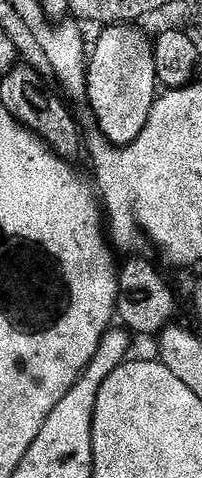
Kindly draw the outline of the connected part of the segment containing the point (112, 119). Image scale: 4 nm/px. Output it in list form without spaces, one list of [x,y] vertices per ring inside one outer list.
[[[112,23],[110,25],[104,26],[102,28],[103,31],[99,36],[95,39],[95,48],[90,48],[89,54],[85,59],[85,103],[86,106],[91,106],[91,115],[95,118],[95,123],[97,126],[98,134],[102,135],[104,139],[107,140],[108,143],[112,145],[122,145],[125,143],[131,142],[132,139],[135,138],[136,135],[139,134],[141,128],[143,128],[143,121],[147,118],[147,112],[156,98],[157,90],[155,91],[155,87],[157,88],[157,80],[155,78],[155,66],[153,65],[153,61],[151,60],[151,50],[149,48],[149,39],[146,39],[145,36],[142,35],[141,32],[138,31],[138,26],[128,25],[127,23]]]

